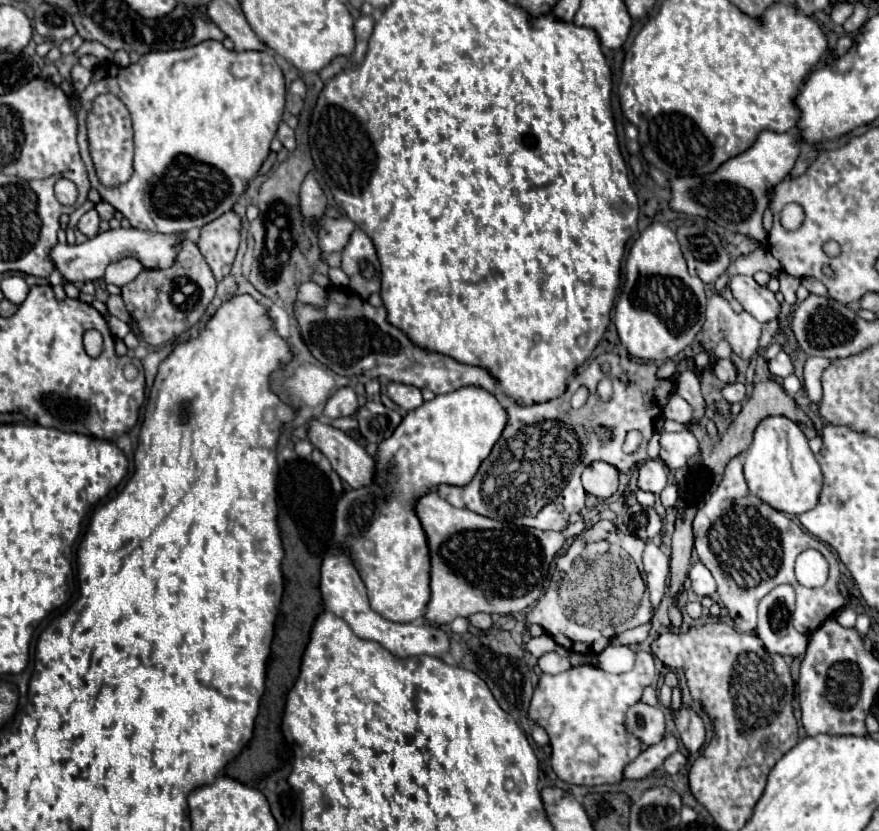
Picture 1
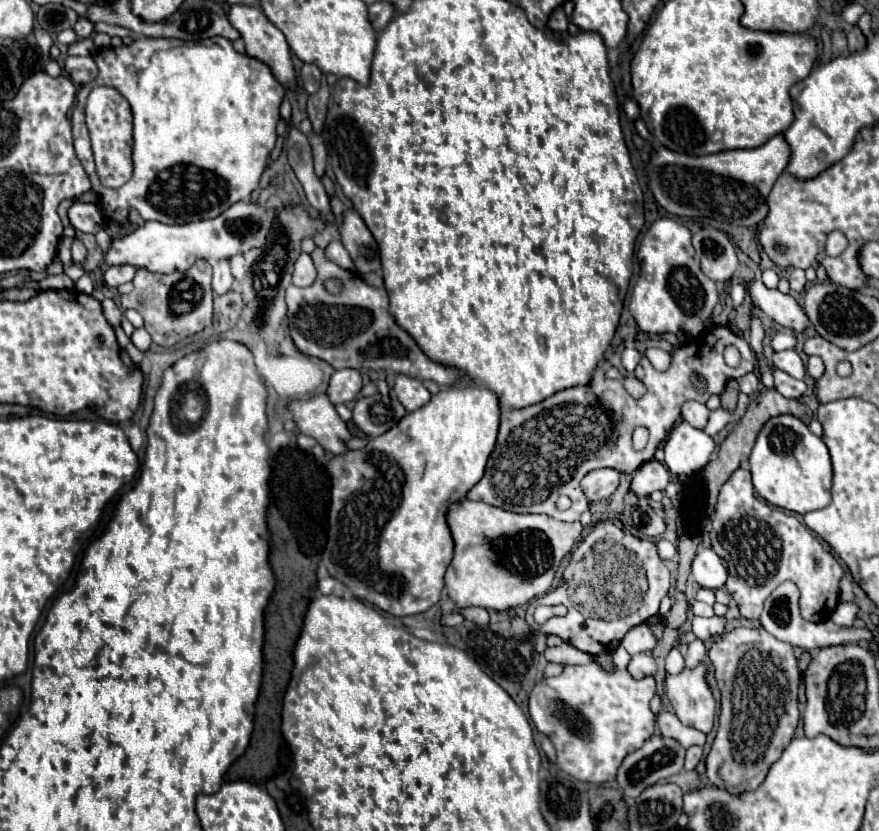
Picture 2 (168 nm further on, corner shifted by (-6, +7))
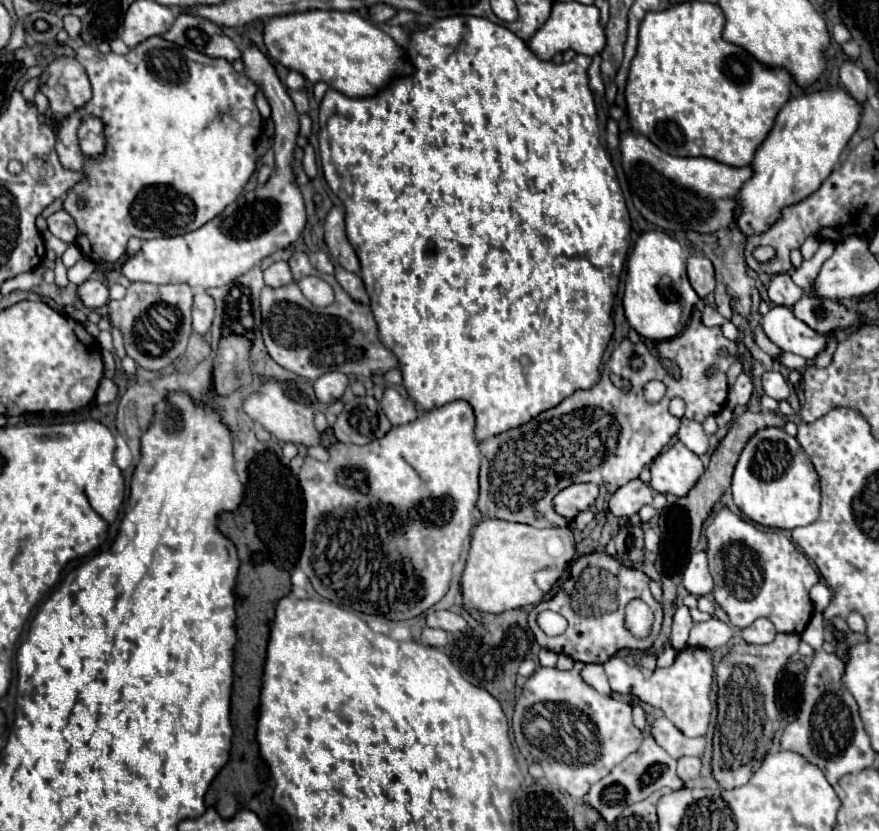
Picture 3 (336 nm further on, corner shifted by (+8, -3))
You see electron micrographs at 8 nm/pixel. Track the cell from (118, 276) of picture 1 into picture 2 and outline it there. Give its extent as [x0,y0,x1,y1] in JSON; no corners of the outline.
[105,265,135,287]

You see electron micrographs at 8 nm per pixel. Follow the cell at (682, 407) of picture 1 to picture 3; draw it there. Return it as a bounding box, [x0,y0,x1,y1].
[677,419,709,455]

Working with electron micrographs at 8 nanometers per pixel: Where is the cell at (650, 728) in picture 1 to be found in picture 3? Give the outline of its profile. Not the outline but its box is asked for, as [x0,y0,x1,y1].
[651,717,705,759]

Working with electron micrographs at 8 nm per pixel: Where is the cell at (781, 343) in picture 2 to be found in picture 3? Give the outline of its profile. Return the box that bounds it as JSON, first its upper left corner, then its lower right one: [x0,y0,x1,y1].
[777,353,807,371]

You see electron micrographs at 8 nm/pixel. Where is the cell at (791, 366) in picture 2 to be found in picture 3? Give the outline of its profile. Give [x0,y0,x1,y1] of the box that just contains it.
[761,371,789,401]

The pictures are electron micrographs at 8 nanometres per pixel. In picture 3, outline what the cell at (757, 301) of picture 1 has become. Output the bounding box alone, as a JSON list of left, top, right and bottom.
[761,305,827,359]

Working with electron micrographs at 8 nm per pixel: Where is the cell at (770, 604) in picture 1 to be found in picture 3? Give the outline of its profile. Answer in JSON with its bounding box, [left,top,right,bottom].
[743,619,777,645]

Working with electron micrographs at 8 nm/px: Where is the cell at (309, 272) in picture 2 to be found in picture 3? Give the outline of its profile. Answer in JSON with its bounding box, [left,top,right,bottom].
[263,261,293,287]

